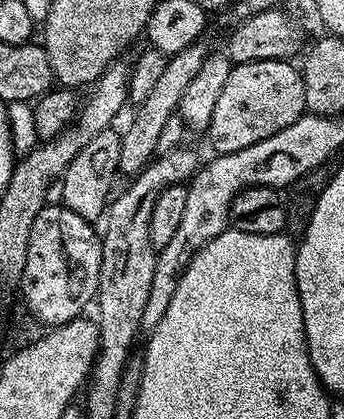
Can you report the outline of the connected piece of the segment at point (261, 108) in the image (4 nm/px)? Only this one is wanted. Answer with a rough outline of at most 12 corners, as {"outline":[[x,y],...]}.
{"outline":[[290,60],[232,68],[205,140],[245,151],[307,112]]}

